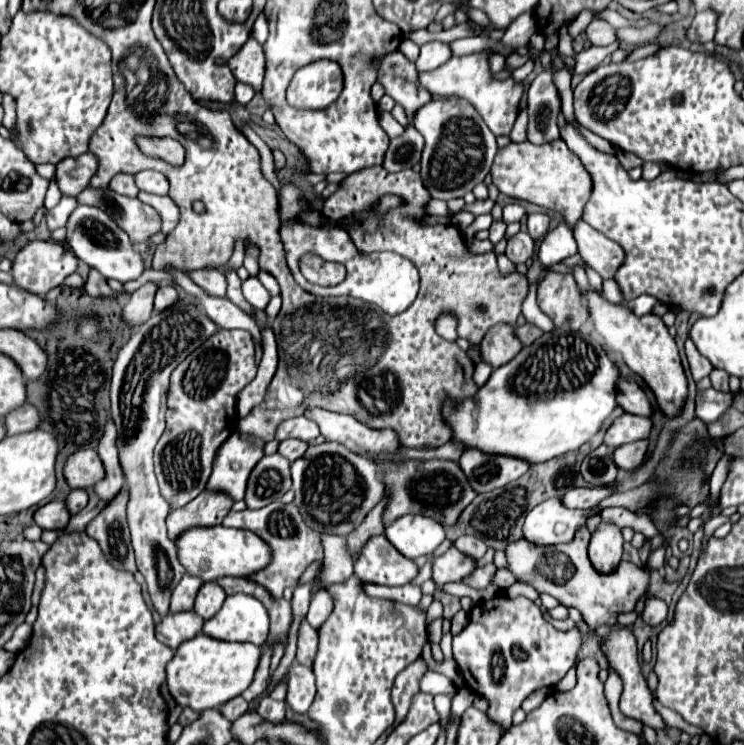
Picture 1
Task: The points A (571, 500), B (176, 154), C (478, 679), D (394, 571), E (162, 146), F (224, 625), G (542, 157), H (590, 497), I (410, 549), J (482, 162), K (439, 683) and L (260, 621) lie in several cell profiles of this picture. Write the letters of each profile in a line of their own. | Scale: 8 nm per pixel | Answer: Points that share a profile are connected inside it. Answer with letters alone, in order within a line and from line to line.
A H
B E
C
D
F L
G
I
J
K

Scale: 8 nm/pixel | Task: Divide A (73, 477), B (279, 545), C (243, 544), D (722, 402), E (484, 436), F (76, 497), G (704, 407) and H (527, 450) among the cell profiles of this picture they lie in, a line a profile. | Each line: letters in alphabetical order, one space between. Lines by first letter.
A
B
C
D G
E H
F

